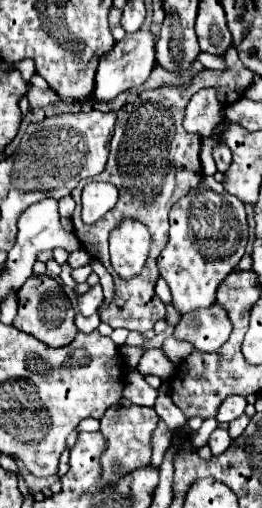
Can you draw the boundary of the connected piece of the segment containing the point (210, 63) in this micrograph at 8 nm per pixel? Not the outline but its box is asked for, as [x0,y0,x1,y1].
[197,52,226,71]

